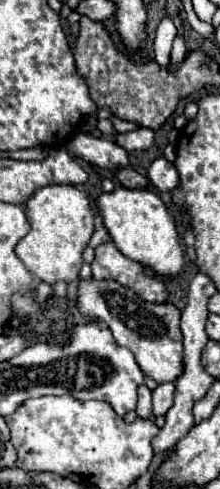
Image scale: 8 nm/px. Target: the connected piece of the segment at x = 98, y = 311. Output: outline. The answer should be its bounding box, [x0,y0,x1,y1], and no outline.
[77,280,181,382]

